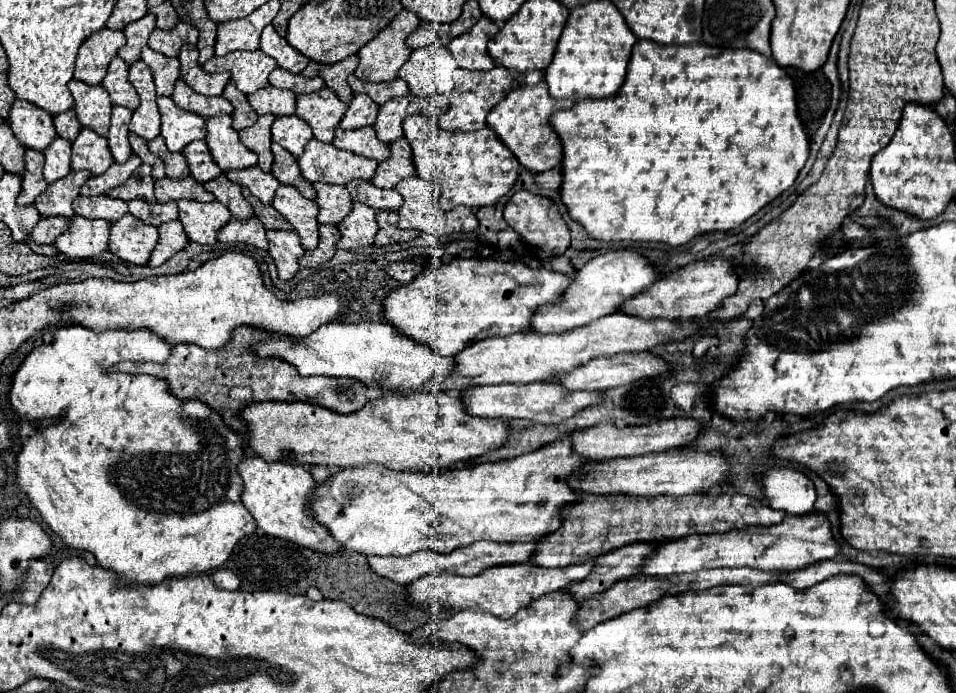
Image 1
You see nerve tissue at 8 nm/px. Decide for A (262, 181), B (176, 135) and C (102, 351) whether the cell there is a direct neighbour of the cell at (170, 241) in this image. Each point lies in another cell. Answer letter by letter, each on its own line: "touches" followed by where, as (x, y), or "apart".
A: apart
B: apart
C: apart

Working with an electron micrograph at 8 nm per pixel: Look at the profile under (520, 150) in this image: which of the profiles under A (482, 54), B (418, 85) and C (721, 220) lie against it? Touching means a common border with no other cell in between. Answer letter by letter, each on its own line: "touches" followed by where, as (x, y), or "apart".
A: apart
B: apart
C: touches (558, 136)

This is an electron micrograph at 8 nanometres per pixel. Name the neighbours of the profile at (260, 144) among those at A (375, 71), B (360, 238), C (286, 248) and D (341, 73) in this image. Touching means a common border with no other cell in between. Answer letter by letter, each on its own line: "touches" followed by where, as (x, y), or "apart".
A: apart
B: apart
C: apart
D: apart

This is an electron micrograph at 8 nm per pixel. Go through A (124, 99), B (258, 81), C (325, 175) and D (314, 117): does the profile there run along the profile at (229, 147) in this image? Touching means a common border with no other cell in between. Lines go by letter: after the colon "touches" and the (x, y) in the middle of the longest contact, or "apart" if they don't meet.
A: apart
B: apart
C: apart
D: apart

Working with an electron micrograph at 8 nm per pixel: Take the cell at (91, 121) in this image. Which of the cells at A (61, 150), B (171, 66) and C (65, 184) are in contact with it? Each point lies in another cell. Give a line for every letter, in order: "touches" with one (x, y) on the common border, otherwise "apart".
A: apart
B: apart
C: apart

